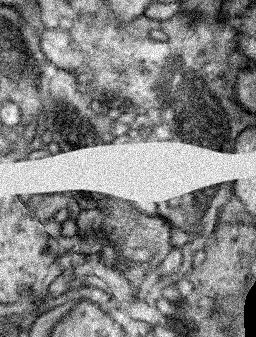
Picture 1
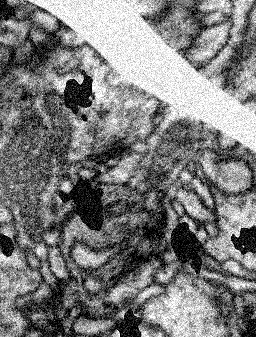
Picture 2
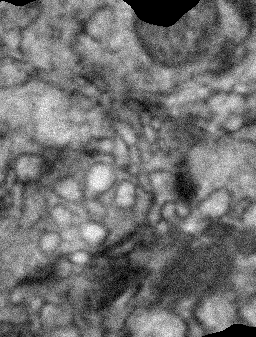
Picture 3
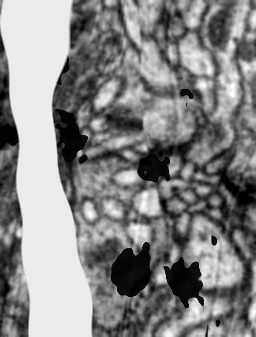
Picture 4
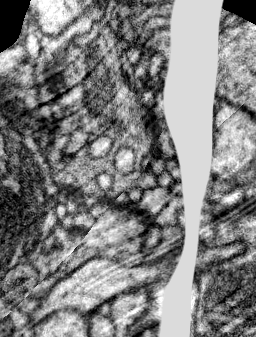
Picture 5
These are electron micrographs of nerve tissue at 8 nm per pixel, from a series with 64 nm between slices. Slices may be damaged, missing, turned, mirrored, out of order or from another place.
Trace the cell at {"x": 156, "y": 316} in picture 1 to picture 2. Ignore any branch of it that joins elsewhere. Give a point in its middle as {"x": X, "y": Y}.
{"x": 85, "y": 325}

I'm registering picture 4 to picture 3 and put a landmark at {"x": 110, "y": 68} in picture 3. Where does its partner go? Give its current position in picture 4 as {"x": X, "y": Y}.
{"x": 254, "y": 171}

